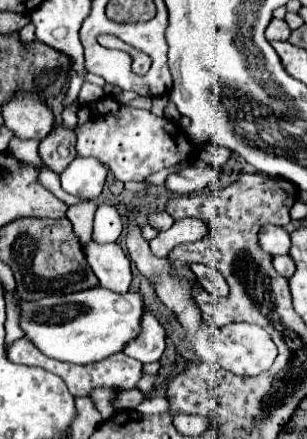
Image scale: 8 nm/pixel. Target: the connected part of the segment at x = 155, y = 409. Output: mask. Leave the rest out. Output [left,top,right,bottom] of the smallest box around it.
[138,397,168,415]

